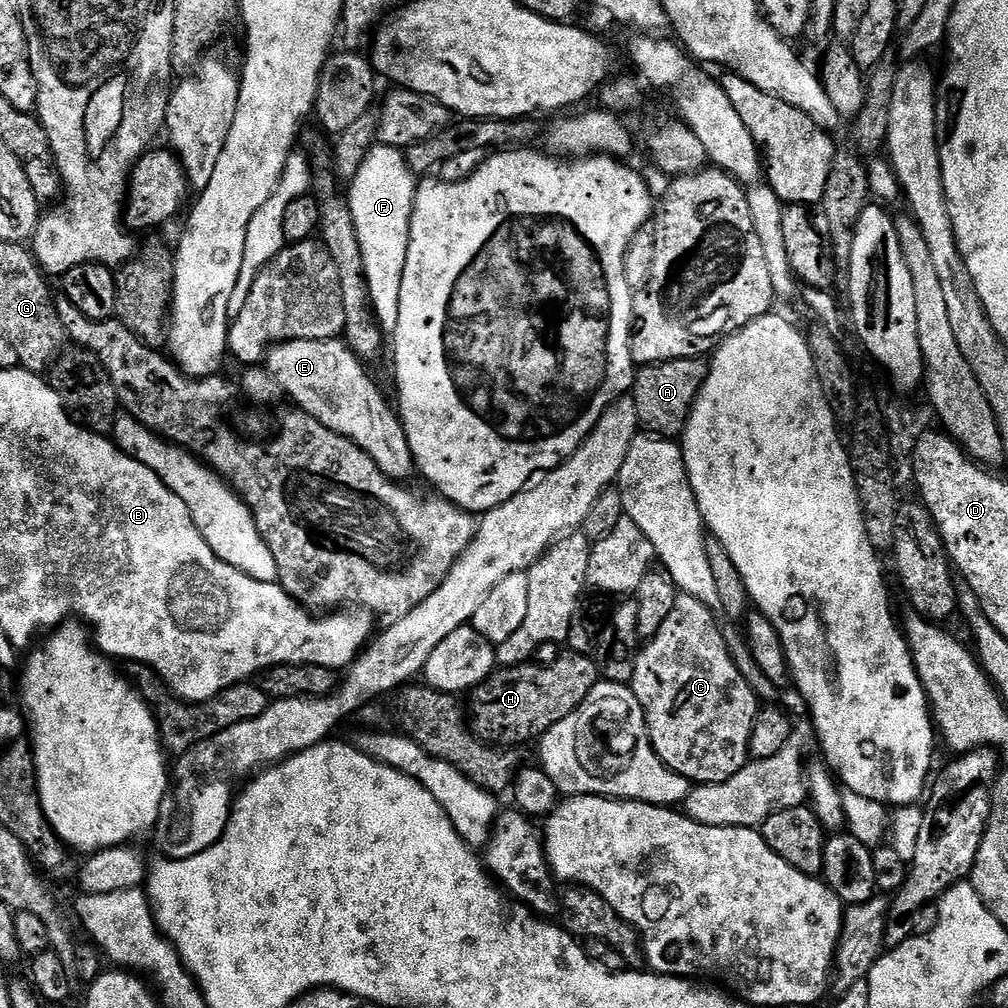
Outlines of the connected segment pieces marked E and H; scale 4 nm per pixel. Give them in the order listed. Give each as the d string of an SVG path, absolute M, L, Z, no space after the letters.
M337 338L334 340L287 340L284 344L278 344L268 349L266 353L266 367L270 375L276 380L276 387L281 393L284 392L293 400L293 405L298 406L299 411L310 414L318 422L322 422L322 426L326 426L330 430L334 430L338 434L342 434L348 440L354 441L362 451L366 454L370 454L370 458L374 458L374 462L378 466L378 470L382 474L386 474L390 479L397 482L408 482L408 479L413 475L417 475L418 469L416 466L416 459L412 456L412 451L410 450L410 442L406 438L404 433L404 426L400 422L400 418L395 407L392 408L388 405L388 400L386 397L380 393L379 388L376 386L375 382L372 381L372 376L367 372L365 361L361 360L359 356L353 354L351 348L348 347L347 343L343 339Z
M569 651L568 656L560 656L553 664L545 668L539 668L536 662L525 662L501 667L493 671L484 681L474 689L471 689L472 708L470 704L470 727L485 744L493 746L520 746L516 744L528 744L539 741L541 736L547 734L552 727L562 718L574 714L582 702L594 690L596 684L601 683L600 667L595 659L590 656L583 656L574 651Z

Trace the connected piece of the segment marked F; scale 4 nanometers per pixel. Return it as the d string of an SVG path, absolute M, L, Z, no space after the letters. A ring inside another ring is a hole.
M374 146L368 151L358 174L347 185L346 199L350 214L354 214L358 246L362 248L368 297L377 322L388 334L395 332L398 326L400 274L406 270L412 203L417 187L417 177L408 168L405 153L399 148L383 146Z

